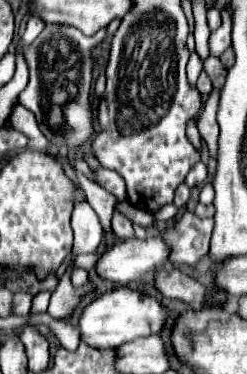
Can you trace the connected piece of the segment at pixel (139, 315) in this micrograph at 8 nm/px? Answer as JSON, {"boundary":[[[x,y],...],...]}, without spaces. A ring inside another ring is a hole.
{"boundary":[[[114,289],[96,297],[90,305],[84,307],[80,317],[82,341],[98,349],[116,349],[124,343],[130,343],[140,337],[160,333],[168,319],[168,307],[164,307],[156,297],[150,297],[138,289]]]}

